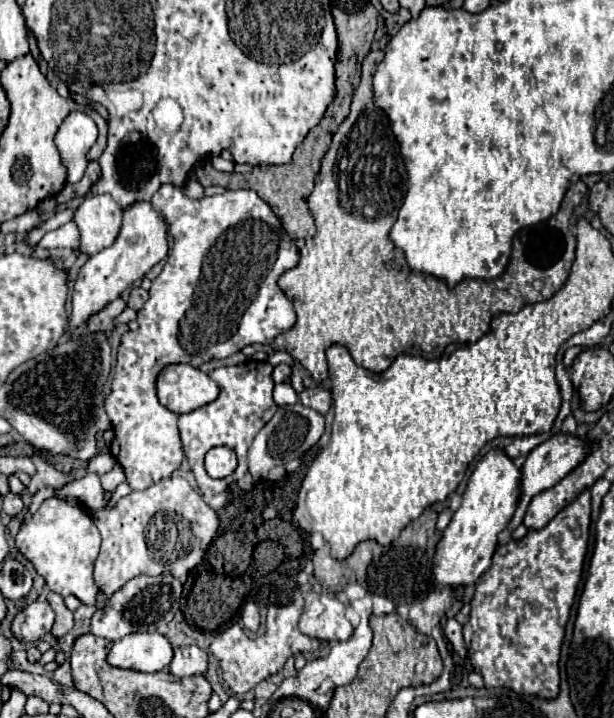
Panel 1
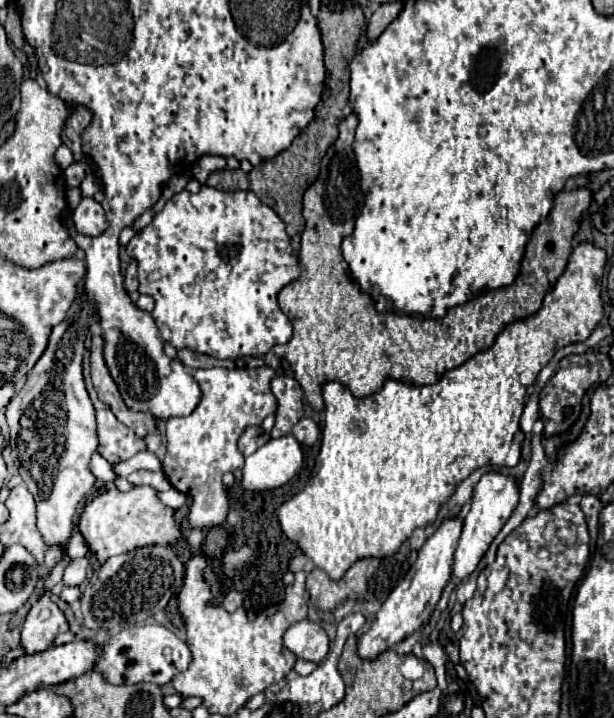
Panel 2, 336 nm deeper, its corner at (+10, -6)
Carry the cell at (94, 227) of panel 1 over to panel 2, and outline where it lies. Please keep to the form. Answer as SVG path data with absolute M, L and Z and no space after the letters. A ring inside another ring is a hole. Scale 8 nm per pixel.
M82 198L82 202L72 214L72 220L74 220L76 232L86 234L86 236L98 236L108 226L104 210L94 198Z

